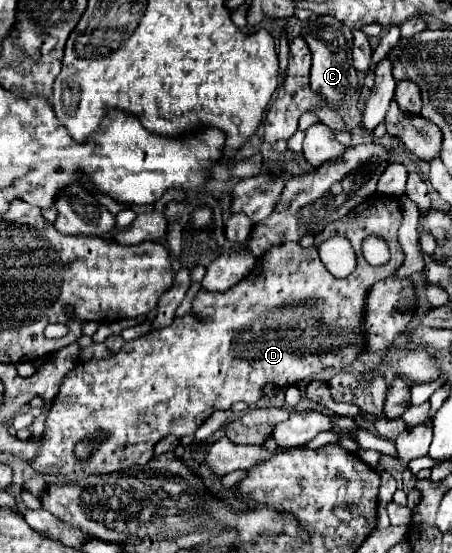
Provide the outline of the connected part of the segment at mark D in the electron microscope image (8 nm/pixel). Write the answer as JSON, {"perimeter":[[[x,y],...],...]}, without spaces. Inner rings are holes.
{"perimeter":[[[384,196],[384,200],[364,200],[358,204],[358,208],[354,208],[354,212],[350,212],[350,216],[334,222],[334,230],[322,232],[320,240],[316,240],[312,246],[302,248],[298,242],[274,246],[270,252],[266,252],[266,256],[262,256],[262,260],[256,260],[256,266],[244,280],[226,292],[210,292],[200,288],[192,302],[194,312],[176,316],[170,326],[138,336],[136,340],[126,342],[118,352],[110,352],[106,344],[90,344],[80,348],[76,368],[66,374],[66,380],[62,380],[62,388],[52,402],[44,426],[42,446],[32,462],[32,468],[44,476],[84,480],[88,476],[110,474],[122,468],[128,470],[132,466],[144,466],[154,456],[154,446],[160,438],[190,436],[212,412],[230,410],[230,406],[240,400],[248,406],[254,406],[260,400],[260,390],[266,382],[286,388],[328,368],[346,370],[366,352],[362,316],[370,286],[392,276],[404,262],[404,252],[400,256],[400,244],[396,238],[400,224],[400,200],[390,200],[388,196]],[[332,234],[344,234],[352,242],[358,258],[356,270],[346,278],[334,278],[318,258],[318,244]],[[368,234],[380,234],[388,242],[392,254],[388,264],[374,268],[364,260],[362,240]],[[196,314],[212,316],[214,320],[204,324],[196,320]],[[98,432],[106,432],[110,438],[104,440],[88,460],[78,460],[74,456],[74,446],[80,442],[80,438],[90,438]]]}

